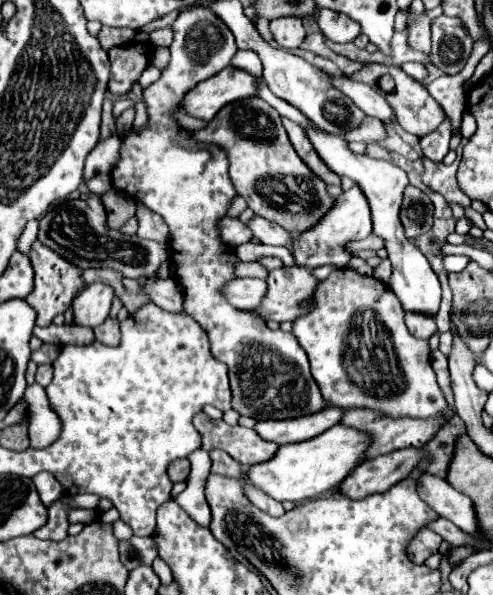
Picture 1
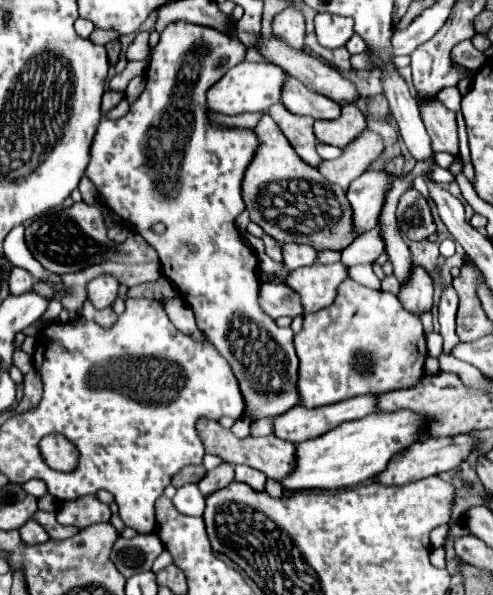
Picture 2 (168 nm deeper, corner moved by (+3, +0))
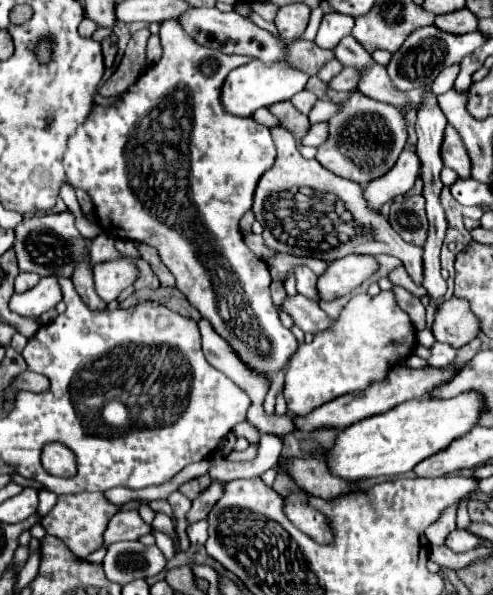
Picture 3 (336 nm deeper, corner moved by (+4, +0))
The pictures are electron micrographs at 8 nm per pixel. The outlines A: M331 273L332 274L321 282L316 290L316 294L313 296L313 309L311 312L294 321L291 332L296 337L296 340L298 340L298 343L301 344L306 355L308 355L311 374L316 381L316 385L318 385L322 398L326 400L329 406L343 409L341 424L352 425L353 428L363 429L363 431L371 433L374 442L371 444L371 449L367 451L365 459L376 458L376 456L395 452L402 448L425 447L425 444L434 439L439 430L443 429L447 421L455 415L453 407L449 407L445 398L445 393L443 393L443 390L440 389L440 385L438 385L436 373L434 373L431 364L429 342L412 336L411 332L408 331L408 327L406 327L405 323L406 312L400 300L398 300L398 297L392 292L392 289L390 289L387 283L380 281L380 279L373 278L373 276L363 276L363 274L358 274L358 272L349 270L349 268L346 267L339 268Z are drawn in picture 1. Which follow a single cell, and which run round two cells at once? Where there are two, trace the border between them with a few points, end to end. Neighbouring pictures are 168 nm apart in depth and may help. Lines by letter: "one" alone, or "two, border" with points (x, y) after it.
A: two, border (343, 411), (351, 407), (370, 407), (392, 416), (426, 418), (441, 415), (447, 420)

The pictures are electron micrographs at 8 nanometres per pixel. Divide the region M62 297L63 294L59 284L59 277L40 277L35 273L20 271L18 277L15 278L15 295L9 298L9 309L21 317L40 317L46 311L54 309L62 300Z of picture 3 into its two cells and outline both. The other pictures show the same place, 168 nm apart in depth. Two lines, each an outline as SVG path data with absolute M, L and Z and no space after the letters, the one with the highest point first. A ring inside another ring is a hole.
M20 271L18 277L15 278L15 293L20 294L30 288L34 288L39 280L40 276L38 274Z
M40 277L34 288L20 294L15 293L9 298L9 309L21 317L40 317L46 311L54 309L62 297L59 277Z

